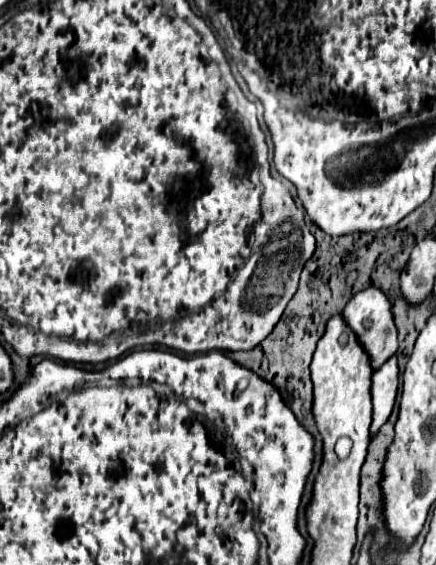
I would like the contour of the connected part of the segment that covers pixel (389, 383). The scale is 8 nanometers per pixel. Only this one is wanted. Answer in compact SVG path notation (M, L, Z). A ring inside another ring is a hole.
M391 356L381 368L373 374L373 424L371 424L371 436L387 422L399 388L399 362L397 356Z

